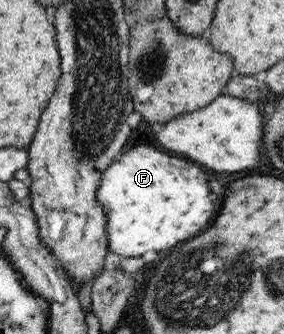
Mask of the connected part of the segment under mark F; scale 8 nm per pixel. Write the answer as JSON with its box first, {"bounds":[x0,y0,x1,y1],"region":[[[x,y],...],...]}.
{"bounds":[99,146,213,258],"region":[[[147,146],[125,152],[103,176],[103,188],[99,188],[99,205],[107,208],[107,240],[111,240],[111,252],[123,258],[143,256],[149,250],[169,250],[177,242],[197,236],[213,214],[211,192],[207,188],[207,174],[179,158],[171,158],[164,150]]]}

